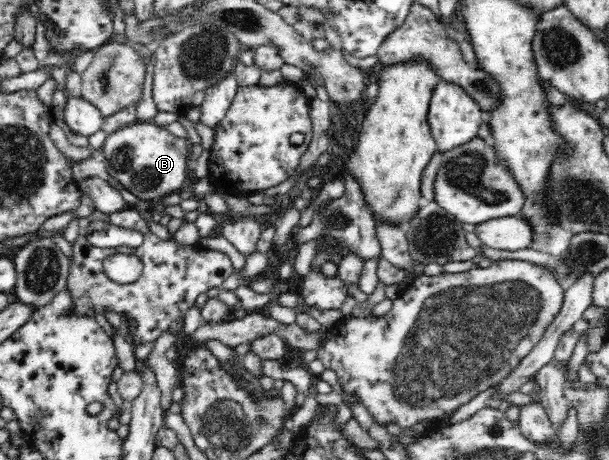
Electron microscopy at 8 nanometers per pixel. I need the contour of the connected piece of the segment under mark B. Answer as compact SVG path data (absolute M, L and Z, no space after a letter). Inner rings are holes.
M153 122L131 123L108 134L103 147L105 168L139 199L152 201L177 191L187 178L189 141Z

